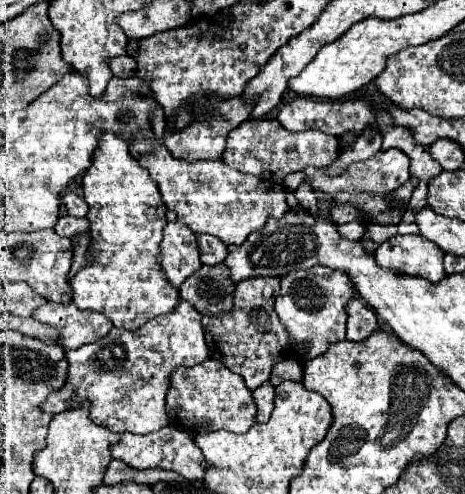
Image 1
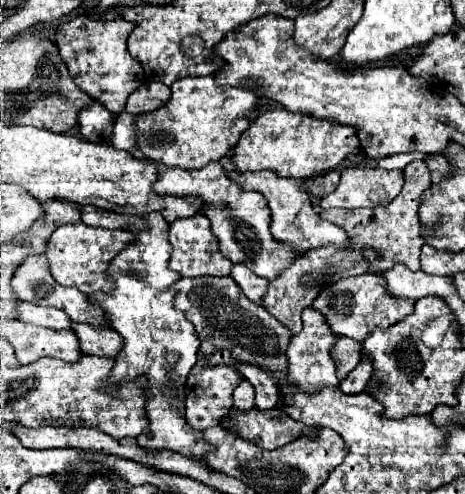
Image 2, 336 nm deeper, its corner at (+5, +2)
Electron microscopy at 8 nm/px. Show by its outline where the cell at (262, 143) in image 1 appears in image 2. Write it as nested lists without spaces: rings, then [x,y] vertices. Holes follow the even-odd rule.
[[[276,109],[260,115],[242,133],[238,145],[234,147],[232,165],[238,173],[270,169],[280,177],[306,179],[336,169],[354,151],[358,151],[358,139],[352,127],[340,127],[338,123],[320,123],[320,119],[312,119],[308,115]]]

